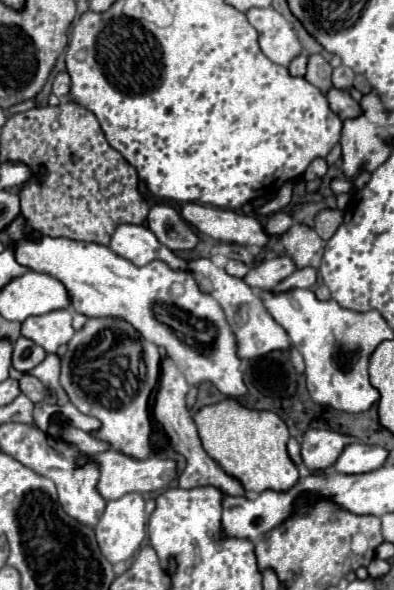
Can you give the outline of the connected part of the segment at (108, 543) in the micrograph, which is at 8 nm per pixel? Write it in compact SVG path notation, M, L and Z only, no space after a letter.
M127 493L121 499L107 501L105 513L101 515L95 527L95 535L97 535L97 543L99 543L103 557L111 565L131 559L145 539L145 501L143 497L139 493Z

